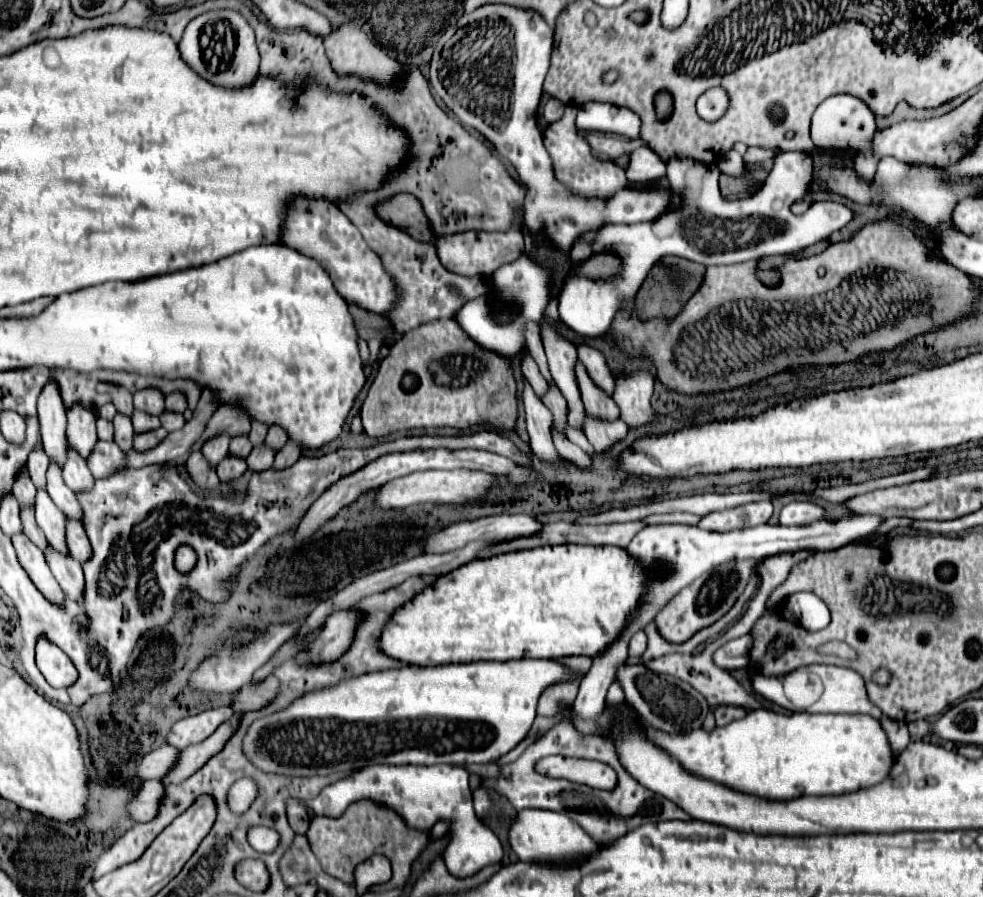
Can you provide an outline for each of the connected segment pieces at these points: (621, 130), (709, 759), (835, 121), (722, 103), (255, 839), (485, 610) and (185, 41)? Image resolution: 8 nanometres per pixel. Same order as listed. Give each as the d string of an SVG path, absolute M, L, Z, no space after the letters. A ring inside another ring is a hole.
M585 103L577 113L577 129L581 131L603 131L637 139L639 127L641 119L631 109L611 103Z
M757 709L757 711L747 713L747 717L743 717L739 721L733 721L733 723L729 723L725 727L715 727L711 733L707 733L703 729L697 729L695 733L689 733L689 735L667 735L667 733L661 733L661 731L649 727L649 725L645 725L645 727L647 727L649 737L659 747L663 747L665 751L669 751L691 773L699 773L705 779L713 779L717 783L723 783L723 785L733 787L737 791L753 793L753 795L763 797L763 799L793 799L793 797L801 797L801 795L843 795L843 793L851 793L851 791L857 791L857 789L863 789L863 787L871 787L871 785L883 781L889 775L891 765L895 763L893 751L889 747L889 741L887 741L885 731L881 729L881 725L879 725L877 719L867 717L867 715L807 715L807 713L781 715L781 713L773 713L773 711L767 711L767 709Z
M833 95L825 99L811 121L811 139L817 145L817 149L825 153L873 153L873 135L875 135L875 115L871 109L853 95Z
M714 87L701 95L697 100L698 115L708 121L714 122L721 118L729 106L729 95L721 87Z
M251 827L247 832L247 841L255 851L273 853L281 841L281 835L271 827Z
M545 545L545 547L535 547L535 549L523 549L523 551L513 551L513 553L503 553L495 555L491 559L475 559L471 563L465 563L457 567L455 571L441 575L433 585L429 585L423 593L419 593L413 601L405 603L387 623L383 629L383 635L379 639L381 651L385 655L407 661L411 665L445 665L445 663L471 663L471 661L509 661L509 659L559 659L559 657L571 657L571 655L585 655L585 657L597 657L601 655L619 635L623 629L631 623L633 613L643 605L643 595L647 589L647 575L649 571L639 565L639 561L621 547L611 547L611 545Z
M213 9L189 21L179 41L183 61L201 77L223 87L245 87L259 75L259 51L247 19L233 9Z

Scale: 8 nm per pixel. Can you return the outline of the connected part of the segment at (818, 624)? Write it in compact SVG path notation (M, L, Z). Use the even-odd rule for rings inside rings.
M793 593L785 599L785 605L793 609L799 625L809 631L819 631L829 625L829 609L813 593Z

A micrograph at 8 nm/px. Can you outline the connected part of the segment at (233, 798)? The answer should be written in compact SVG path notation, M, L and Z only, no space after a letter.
M241 777L239 781L233 783L229 791L229 807L235 813L245 813L257 795L259 795L257 781L251 777Z

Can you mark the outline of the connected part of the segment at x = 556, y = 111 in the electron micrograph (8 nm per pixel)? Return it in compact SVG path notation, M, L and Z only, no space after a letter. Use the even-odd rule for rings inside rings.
M549 99L543 107L543 117L545 117L545 121L553 123L553 121L559 121L563 117L563 111L565 111L565 105L561 101Z

